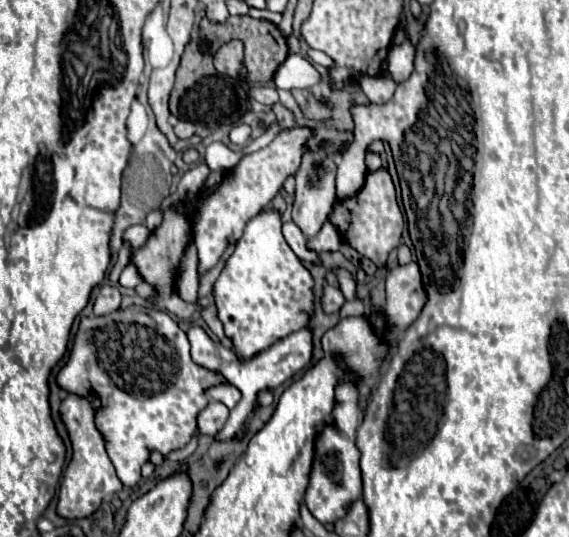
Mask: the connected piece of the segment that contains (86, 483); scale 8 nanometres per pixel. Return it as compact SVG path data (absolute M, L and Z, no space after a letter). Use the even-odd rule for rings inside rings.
M92 391L86 395L70 393L70 395L66 395L66 399L60 405L60 415L70 433L72 451L74 451L72 461L68 463L68 467L64 471L64 477L60 483L60 493L58 493L58 515L66 517L66 519L90 517L100 507L104 497L118 493L122 489L122 483L116 477L114 465L108 457L106 441L94 423L94 417L100 407L102 407L102 401Z

